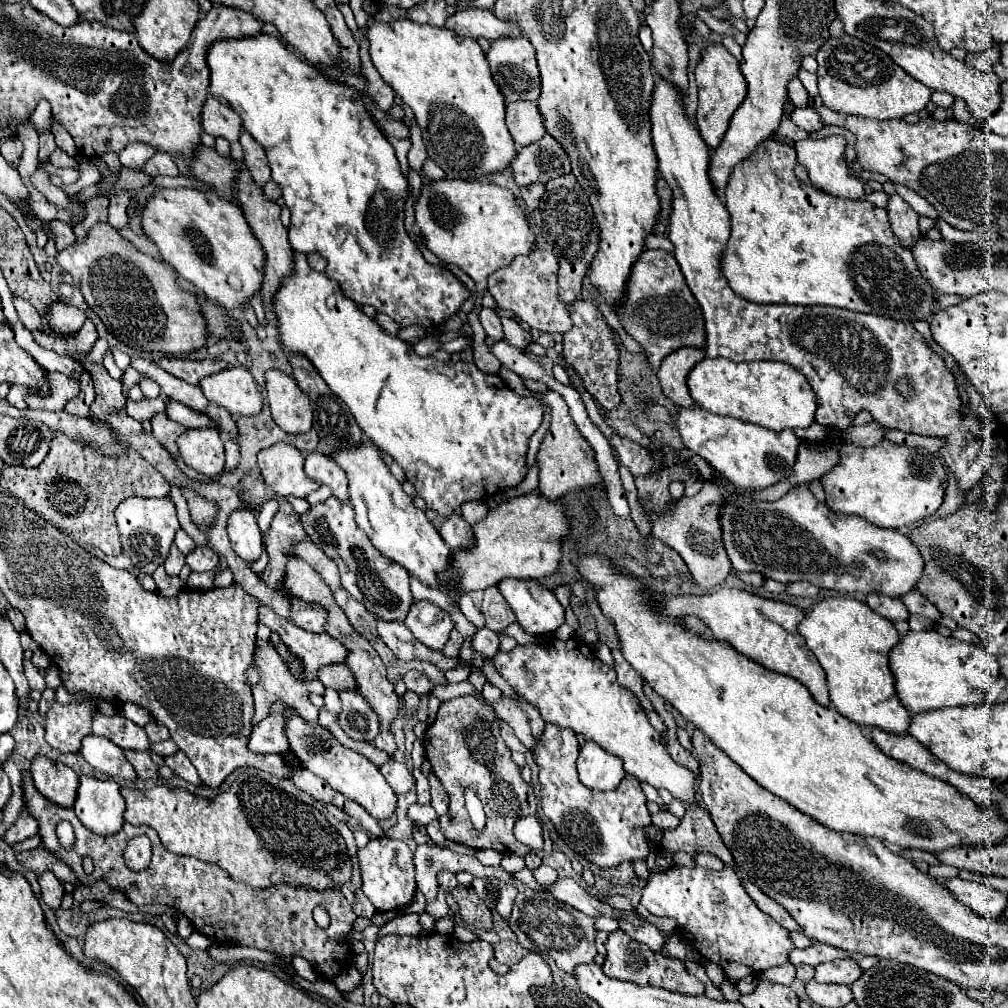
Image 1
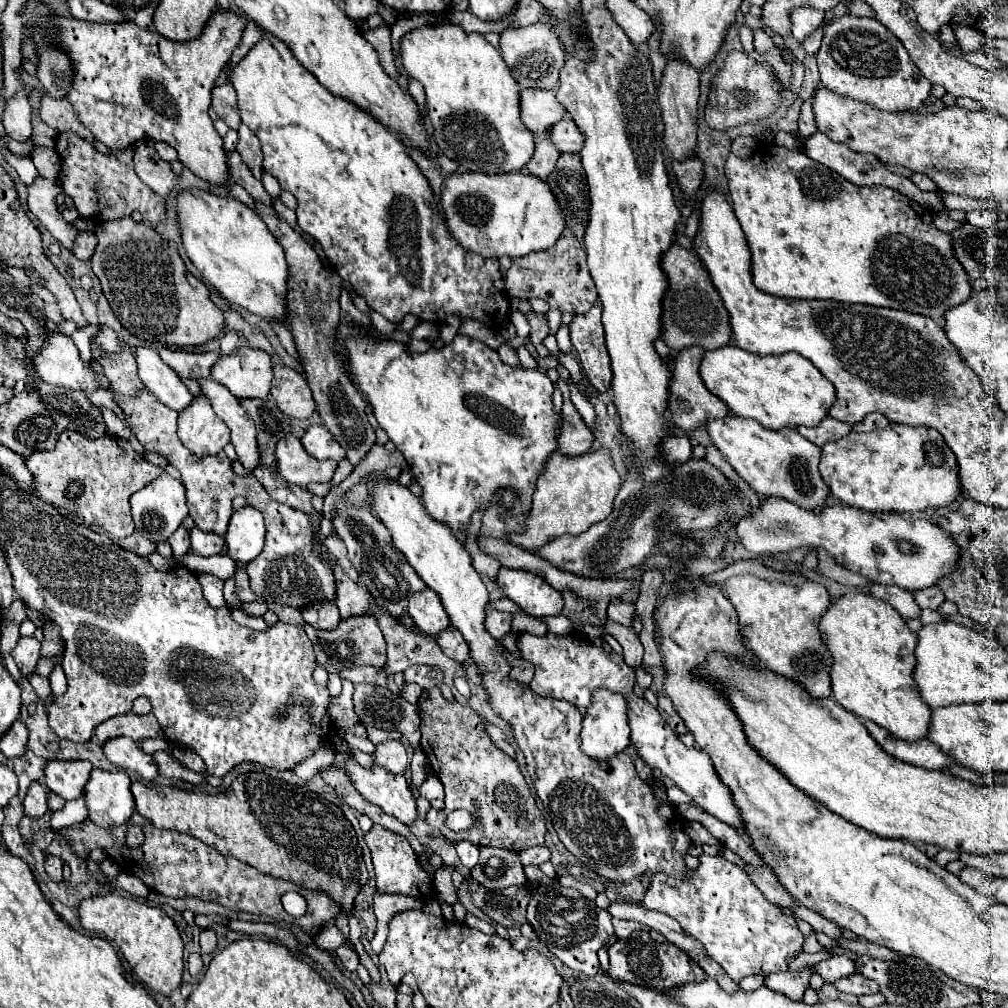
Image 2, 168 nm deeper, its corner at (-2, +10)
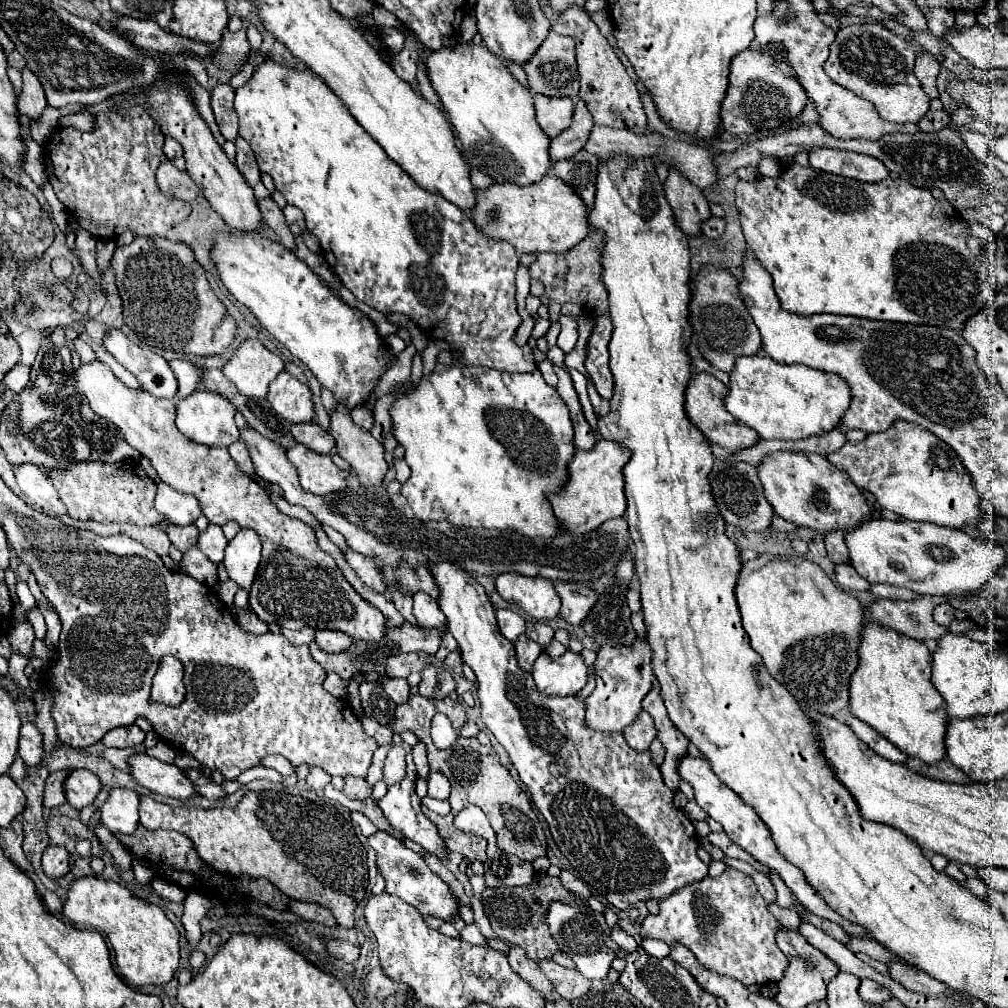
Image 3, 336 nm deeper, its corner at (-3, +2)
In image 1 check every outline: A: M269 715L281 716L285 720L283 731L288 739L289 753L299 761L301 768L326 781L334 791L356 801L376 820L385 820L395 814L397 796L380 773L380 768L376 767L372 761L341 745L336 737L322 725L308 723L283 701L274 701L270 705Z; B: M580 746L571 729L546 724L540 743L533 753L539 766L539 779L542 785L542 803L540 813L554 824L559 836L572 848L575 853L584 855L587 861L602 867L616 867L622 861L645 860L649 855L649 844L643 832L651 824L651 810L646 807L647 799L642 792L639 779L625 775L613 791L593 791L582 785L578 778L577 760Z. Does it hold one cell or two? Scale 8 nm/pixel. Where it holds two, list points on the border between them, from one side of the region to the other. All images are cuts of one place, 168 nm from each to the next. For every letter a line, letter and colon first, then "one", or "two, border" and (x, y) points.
A: one
B: one

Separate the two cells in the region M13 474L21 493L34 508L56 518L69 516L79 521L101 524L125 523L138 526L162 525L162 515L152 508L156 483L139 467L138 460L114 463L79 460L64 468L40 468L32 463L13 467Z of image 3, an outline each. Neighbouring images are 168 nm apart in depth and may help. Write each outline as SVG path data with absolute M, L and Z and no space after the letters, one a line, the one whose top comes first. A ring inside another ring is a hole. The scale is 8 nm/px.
M79 460L64 468L43 469L71 519L101 524L125 523L138 526L162 525L162 515L152 508L156 483L139 467L138 460L114 463Z
M22 463L13 467L13 474L19 490L34 508L56 518L67 516L67 510L59 499L57 490L42 468L32 463Z

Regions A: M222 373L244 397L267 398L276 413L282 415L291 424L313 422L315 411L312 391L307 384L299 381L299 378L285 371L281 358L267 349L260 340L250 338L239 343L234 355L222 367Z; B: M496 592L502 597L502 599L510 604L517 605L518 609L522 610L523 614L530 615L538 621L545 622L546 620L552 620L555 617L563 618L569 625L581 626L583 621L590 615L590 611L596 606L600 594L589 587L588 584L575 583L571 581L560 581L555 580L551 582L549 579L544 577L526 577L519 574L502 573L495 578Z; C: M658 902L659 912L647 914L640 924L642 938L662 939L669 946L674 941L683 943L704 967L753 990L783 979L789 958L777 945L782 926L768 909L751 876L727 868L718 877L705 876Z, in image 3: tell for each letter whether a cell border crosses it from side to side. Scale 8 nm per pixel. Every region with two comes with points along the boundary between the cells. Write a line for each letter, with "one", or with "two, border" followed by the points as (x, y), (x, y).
A: two, border (283, 369), (268, 385), (266, 397)
B: two, border (553, 582), (554, 590), (560, 599), (559, 616)
C: one

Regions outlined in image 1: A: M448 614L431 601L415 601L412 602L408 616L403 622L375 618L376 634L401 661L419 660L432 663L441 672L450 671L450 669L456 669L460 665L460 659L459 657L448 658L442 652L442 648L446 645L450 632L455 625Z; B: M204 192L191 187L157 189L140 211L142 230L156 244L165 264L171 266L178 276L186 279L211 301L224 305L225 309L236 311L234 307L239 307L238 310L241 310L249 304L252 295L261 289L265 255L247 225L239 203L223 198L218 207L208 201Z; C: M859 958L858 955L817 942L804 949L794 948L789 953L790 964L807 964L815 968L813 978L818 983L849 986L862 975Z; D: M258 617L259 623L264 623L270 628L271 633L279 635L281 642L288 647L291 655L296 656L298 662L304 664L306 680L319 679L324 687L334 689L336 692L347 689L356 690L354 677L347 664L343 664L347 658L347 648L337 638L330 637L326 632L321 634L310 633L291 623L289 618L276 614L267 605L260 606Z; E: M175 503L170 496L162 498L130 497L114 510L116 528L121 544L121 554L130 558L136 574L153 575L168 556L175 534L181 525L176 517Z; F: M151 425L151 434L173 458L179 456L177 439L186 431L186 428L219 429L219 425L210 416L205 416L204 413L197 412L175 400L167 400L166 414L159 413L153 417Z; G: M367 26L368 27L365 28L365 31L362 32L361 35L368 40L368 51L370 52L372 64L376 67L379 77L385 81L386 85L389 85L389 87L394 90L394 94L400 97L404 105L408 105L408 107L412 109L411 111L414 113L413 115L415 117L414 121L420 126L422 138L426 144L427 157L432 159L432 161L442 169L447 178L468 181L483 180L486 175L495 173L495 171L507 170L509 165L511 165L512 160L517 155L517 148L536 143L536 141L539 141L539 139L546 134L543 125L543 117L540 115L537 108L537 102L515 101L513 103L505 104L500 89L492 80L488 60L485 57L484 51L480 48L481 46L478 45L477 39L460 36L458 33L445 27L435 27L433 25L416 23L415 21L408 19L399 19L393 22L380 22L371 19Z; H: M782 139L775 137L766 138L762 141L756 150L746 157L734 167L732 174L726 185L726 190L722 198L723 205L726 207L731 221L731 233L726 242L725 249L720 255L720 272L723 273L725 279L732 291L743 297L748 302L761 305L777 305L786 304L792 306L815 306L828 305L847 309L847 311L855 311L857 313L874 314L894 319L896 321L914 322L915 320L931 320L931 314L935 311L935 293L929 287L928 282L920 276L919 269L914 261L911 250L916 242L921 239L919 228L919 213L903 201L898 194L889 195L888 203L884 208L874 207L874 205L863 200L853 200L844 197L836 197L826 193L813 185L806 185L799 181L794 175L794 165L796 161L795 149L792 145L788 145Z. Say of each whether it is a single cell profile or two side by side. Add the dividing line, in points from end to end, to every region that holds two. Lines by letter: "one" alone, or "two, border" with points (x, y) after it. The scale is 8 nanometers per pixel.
A: two, border (403, 622), (418, 640), (433, 650), (441, 651)
B: one
C: two, border (853, 955), (821, 962), (815, 968)
D: two, border (342, 664), (325, 664), (316, 673), (317, 678)
E: one
F: two, border (164, 414), (167, 414), (186, 427)
G: two, border (505, 104), (505, 126), (517, 147)
H: two, border (885, 207), (888, 224), (895, 239), (910, 250)

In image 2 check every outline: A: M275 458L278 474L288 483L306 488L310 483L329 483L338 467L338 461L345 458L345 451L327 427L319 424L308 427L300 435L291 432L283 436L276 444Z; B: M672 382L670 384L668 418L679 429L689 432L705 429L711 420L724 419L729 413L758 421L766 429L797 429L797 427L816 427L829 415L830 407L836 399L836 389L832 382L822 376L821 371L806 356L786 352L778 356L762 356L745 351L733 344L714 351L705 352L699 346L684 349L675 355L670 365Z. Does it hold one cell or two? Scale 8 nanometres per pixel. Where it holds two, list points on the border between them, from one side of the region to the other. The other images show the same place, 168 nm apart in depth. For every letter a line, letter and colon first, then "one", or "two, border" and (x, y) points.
A: two, border (300, 435), (301, 444), (307, 452), (316, 458), (333, 458), (337, 462)
B: two, border (705, 352), (700, 361), (699, 376), (703, 384), (731, 412)

